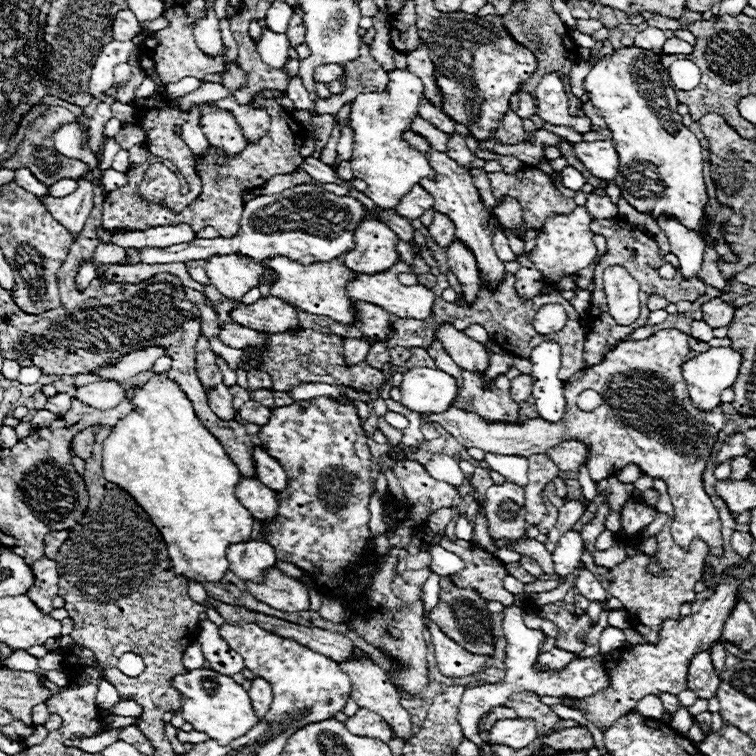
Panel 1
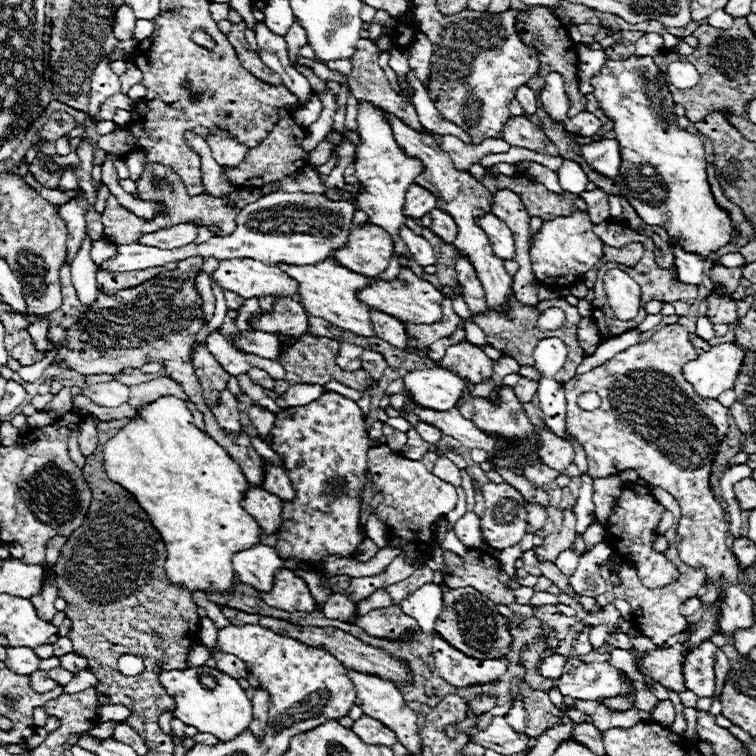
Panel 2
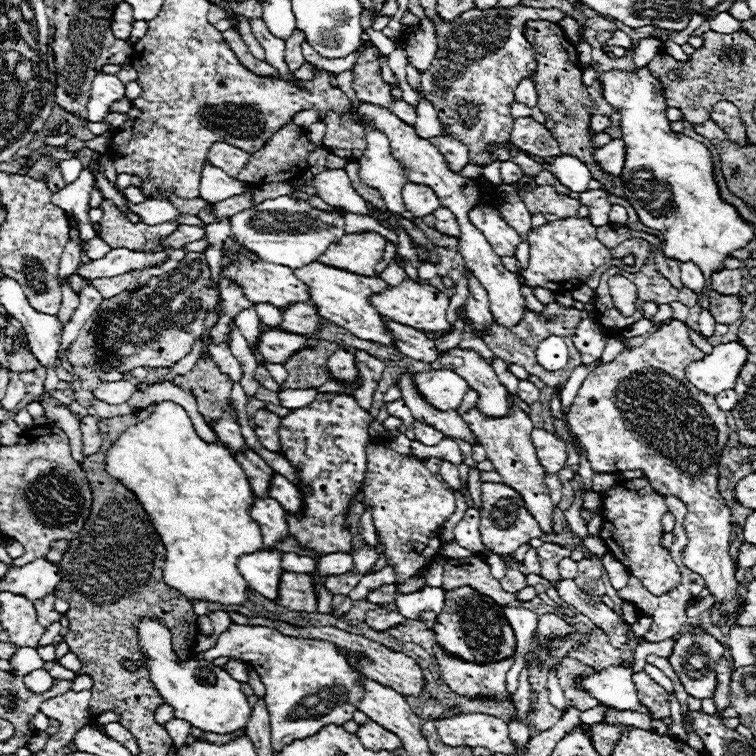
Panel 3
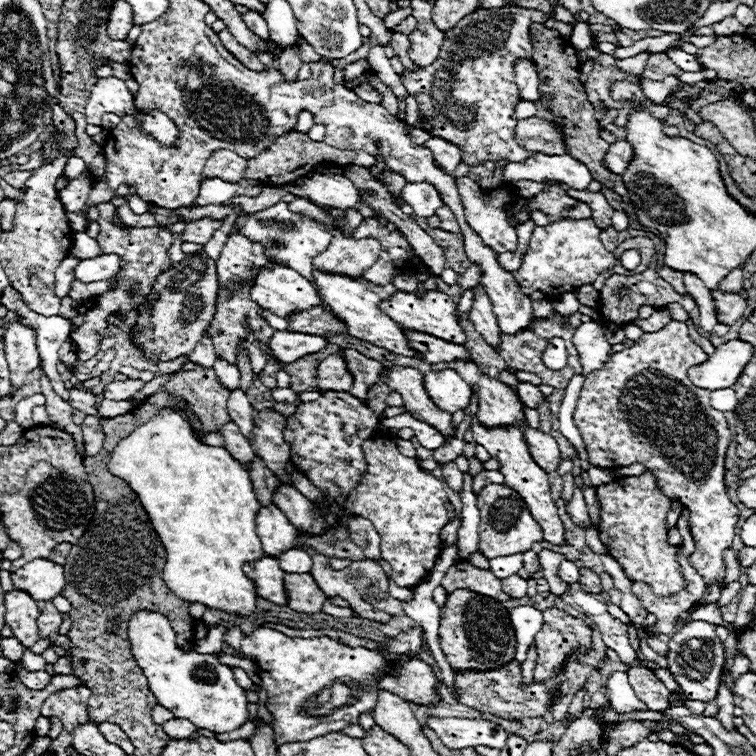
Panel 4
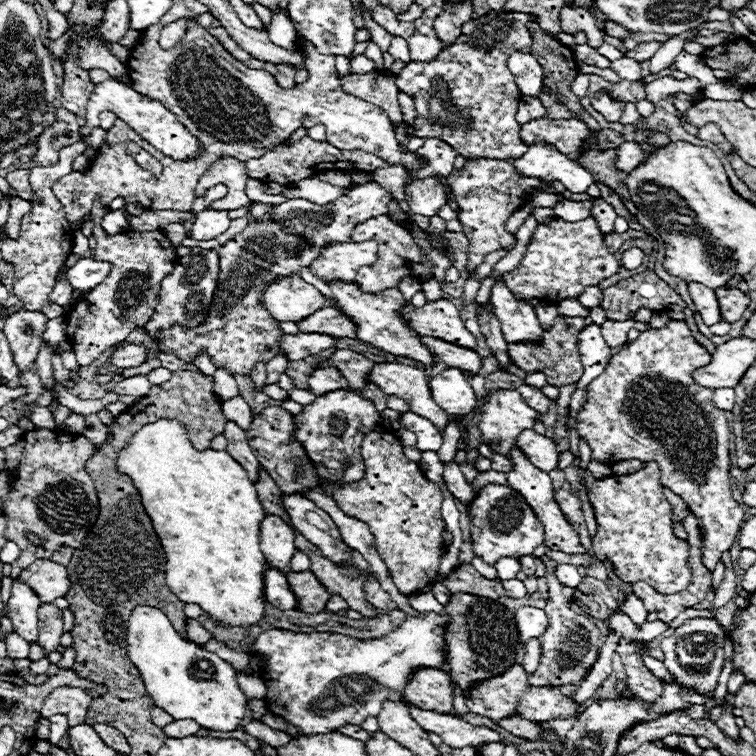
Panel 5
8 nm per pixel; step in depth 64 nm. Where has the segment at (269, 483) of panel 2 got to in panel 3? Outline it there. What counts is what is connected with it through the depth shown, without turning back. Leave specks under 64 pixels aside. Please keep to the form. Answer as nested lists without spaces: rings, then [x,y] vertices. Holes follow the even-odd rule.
[[[274,472],[272,480],[270,480],[268,494],[270,494],[272,498],[278,498],[278,502],[282,502],[282,508],[284,508],[286,512],[296,514],[296,512],[298,512],[298,506],[302,506],[300,490],[298,490],[288,478],[284,478],[284,476],[278,474],[278,472]]]

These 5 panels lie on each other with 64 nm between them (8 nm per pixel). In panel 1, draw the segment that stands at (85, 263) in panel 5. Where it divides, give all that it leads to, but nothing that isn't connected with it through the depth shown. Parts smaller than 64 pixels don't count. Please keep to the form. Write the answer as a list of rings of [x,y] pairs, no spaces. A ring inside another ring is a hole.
[[[298,184],[282,190],[280,194],[264,194],[246,202],[240,230],[234,238],[194,238],[192,242],[174,244],[166,248],[130,248],[130,260],[126,264],[150,262],[150,264],[168,264],[168,262],[188,262],[204,260],[210,254],[246,254],[254,260],[264,260],[270,256],[290,256],[298,262],[316,262],[316,260],[334,260],[344,252],[350,252],[354,244],[354,230],[362,220],[366,220],[368,210],[352,196],[336,196],[316,184]]]

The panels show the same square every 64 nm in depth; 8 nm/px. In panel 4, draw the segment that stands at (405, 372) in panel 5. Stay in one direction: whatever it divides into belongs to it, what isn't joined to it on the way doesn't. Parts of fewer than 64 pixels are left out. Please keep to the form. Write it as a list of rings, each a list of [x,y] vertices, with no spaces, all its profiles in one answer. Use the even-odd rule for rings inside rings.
[[[394,366],[388,372],[388,386],[390,390],[396,390],[408,412],[430,426],[434,426],[444,436],[454,436],[452,428],[452,414],[446,414],[444,410],[438,410],[434,402],[430,402],[424,386],[422,386],[422,374],[416,368],[402,368]]]

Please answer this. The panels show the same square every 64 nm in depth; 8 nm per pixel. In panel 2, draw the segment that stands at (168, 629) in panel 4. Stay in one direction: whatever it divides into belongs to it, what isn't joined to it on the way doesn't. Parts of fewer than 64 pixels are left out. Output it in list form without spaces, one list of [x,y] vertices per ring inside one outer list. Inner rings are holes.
[[[198,666],[188,670],[172,670],[160,674],[162,684],[166,686],[168,694],[174,694],[176,710],[174,716],[180,718],[184,724],[198,728],[198,732],[214,734],[220,742],[228,742],[242,734],[248,724],[252,722],[252,702],[240,684],[210,666]]]

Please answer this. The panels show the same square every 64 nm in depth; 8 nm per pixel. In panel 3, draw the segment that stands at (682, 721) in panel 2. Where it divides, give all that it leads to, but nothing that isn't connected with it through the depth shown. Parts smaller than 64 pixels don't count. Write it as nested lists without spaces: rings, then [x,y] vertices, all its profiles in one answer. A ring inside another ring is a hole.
[[[647,663],[644,671],[649,674],[649,676],[659,685],[661,685],[668,692],[669,695],[674,695],[675,692],[672,681],[667,678],[661,670]]]

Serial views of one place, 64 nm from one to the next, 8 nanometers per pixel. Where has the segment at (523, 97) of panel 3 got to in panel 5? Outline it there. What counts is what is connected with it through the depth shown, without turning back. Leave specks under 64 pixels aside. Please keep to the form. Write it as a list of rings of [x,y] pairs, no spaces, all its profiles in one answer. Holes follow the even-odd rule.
[[[514,52],[508,58],[508,66],[516,78],[516,84],[518,84],[522,96],[538,96],[540,94],[544,72],[532,54]]]

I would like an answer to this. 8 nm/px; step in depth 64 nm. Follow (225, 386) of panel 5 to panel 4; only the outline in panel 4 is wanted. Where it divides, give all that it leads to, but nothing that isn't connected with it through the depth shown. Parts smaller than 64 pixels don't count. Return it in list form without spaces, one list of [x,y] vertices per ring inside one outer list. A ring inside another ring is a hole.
[[[216,358],[214,360],[214,370],[216,370],[216,376],[220,378],[220,382],[232,392],[234,388],[238,388],[238,382],[240,382],[240,370],[236,364],[230,364],[222,358]]]

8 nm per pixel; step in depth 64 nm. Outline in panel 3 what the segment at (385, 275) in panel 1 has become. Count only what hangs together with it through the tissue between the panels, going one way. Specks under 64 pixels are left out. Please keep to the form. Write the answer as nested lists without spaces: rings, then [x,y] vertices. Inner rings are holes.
[[[412,278],[402,280],[398,286],[388,286],[386,290],[372,294],[370,304],[378,310],[378,314],[386,318],[394,318],[394,322],[402,322],[404,326],[412,326],[416,330],[430,330],[430,332],[450,332],[450,324],[446,322],[446,308],[448,308],[448,296],[440,290],[436,290],[430,284],[418,284]]]

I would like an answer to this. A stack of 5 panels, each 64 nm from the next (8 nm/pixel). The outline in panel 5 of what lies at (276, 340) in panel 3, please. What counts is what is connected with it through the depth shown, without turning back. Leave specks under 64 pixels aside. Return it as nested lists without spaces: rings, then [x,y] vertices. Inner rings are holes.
[[[282,334],[278,338],[278,348],[284,352],[284,356],[290,362],[302,360],[310,354],[318,354],[330,346],[334,346],[334,338],[328,338],[326,334]]]

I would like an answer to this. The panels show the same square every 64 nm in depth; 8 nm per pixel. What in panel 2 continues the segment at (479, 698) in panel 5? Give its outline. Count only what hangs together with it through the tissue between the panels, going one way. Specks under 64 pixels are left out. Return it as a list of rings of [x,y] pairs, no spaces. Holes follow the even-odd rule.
[[[434,632],[434,642],[432,642],[432,654],[436,660],[438,674],[454,686],[488,682],[496,676],[502,676],[504,668],[508,668],[508,660],[504,660],[504,658],[502,660],[470,658],[464,652],[450,646],[436,632]]]

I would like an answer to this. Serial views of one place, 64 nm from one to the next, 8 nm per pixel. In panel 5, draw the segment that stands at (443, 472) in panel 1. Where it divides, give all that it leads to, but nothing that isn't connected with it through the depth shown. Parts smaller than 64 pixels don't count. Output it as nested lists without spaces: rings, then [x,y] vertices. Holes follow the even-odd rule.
[[[456,462],[444,464],[444,482],[446,482],[448,490],[450,490],[458,500],[462,500],[464,504],[468,504],[468,502],[476,496],[476,492],[474,492],[472,486],[466,482],[466,478],[464,478],[464,474],[460,472],[460,468],[458,468]]]

